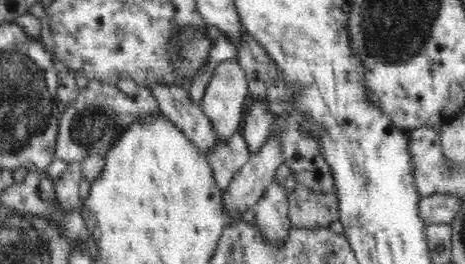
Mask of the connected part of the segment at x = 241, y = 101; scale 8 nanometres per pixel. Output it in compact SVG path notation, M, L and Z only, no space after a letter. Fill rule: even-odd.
M237 58L221 62L215 68L214 76L210 78L209 84L207 84L207 88L201 97L200 105L207 118L211 121L213 128L215 128L214 131L219 144L223 144L241 126L247 92L248 77L245 75L243 67L237 63Z

